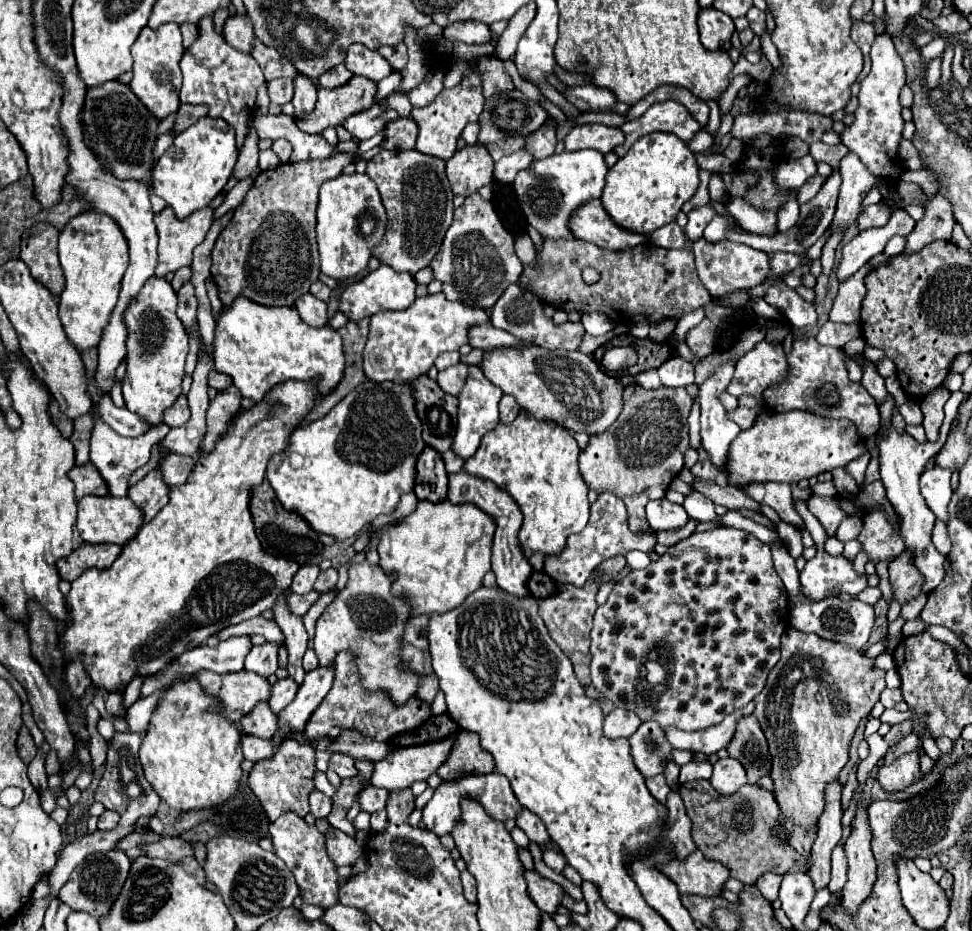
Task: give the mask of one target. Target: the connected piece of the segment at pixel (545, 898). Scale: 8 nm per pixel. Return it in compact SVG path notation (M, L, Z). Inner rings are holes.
M526 870L524 876L526 876L526 882L528 882L528 894L534 900L534 904L544 912L548 910L550 914L554 914L558 904L560 904L562 894L564 894L562 886L540 876L536 870Z

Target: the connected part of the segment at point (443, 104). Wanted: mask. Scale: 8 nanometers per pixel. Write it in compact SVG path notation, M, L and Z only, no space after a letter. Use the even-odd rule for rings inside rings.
M472 72L472 74L464 76L464 80L458 86L442 90L432 104L428 104L424 108L414 106L410 118L418 124L416 150L422 154L430 154L430 156L438 156L442 160L448 160L456 152L456 142L458 142L464 126L470 122L478 122L482 106L484 106L484 96L482 96L480 72Z

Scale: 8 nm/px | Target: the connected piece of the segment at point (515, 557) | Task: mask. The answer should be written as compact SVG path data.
M466 472L450 474L450 490L448 500L454 504L476 504L482 508L488 516L496 522L496 536L494 536L494 548L492 548L492 570L496 574L496 582L502 590L506 590L512 596L526 598L528 592L528 578L534 572L528 564L526 556L518 548L518 530L522 526L522 512L518 504L514 504L514 498L508 492L502 492L496 484L490 484L488 480L478 480L474 476L466 476Z

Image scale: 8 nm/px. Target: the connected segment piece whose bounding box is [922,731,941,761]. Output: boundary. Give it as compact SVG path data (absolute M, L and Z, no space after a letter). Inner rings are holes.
M925 731L923 734L922 746L930 758L932 758L934 761L939 759L941 752L937 747L936 742L930 737L927 731Z

